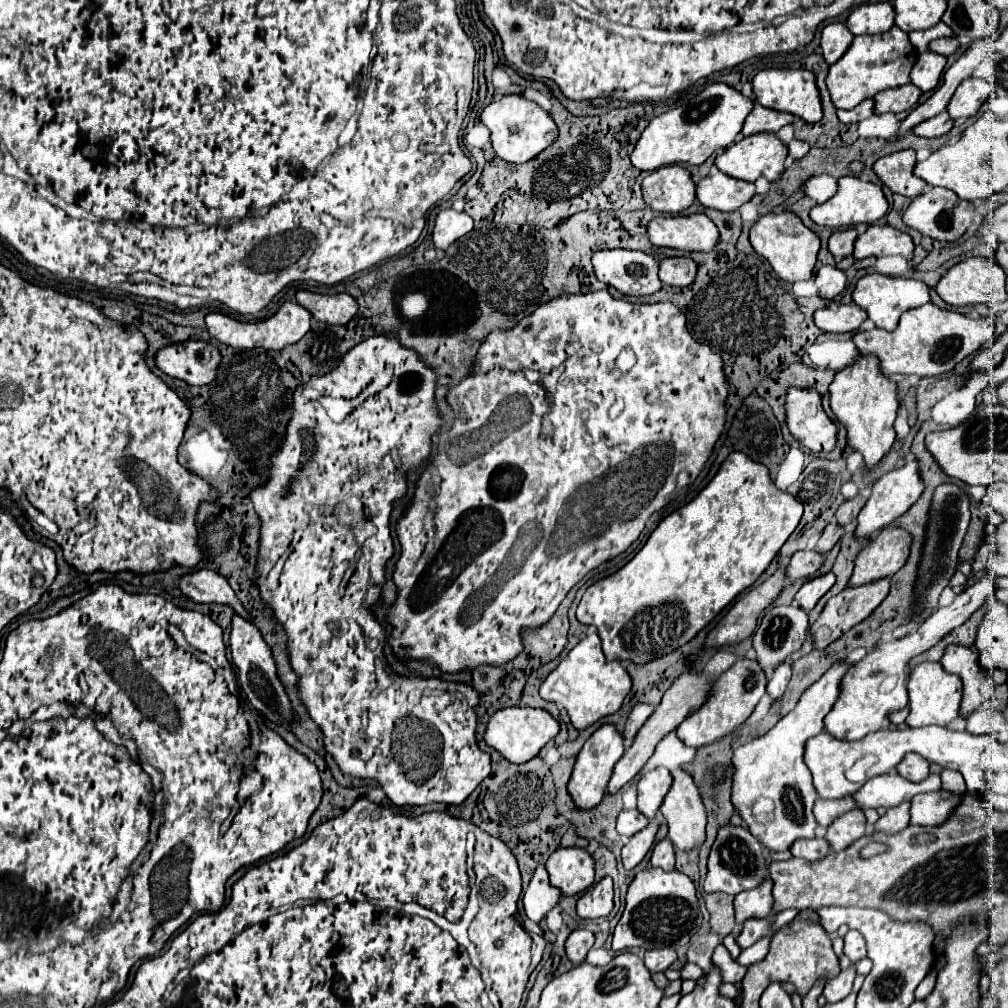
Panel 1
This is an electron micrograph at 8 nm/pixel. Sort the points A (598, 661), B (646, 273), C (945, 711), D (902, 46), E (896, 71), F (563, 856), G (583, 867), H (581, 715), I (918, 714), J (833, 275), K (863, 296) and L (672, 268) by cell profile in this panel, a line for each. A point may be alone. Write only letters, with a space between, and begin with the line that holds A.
A H
B
C I
D E
F G
J
K
L

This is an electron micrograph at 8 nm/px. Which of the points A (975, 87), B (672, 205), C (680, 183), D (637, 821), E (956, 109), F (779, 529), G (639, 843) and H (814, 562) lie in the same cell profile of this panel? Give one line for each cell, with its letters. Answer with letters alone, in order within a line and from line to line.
A E
B C
D
F
G
H

